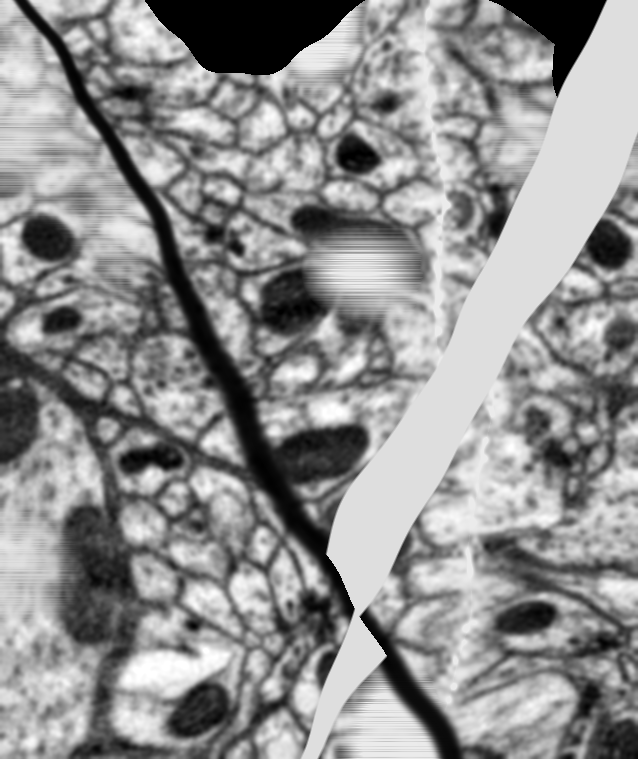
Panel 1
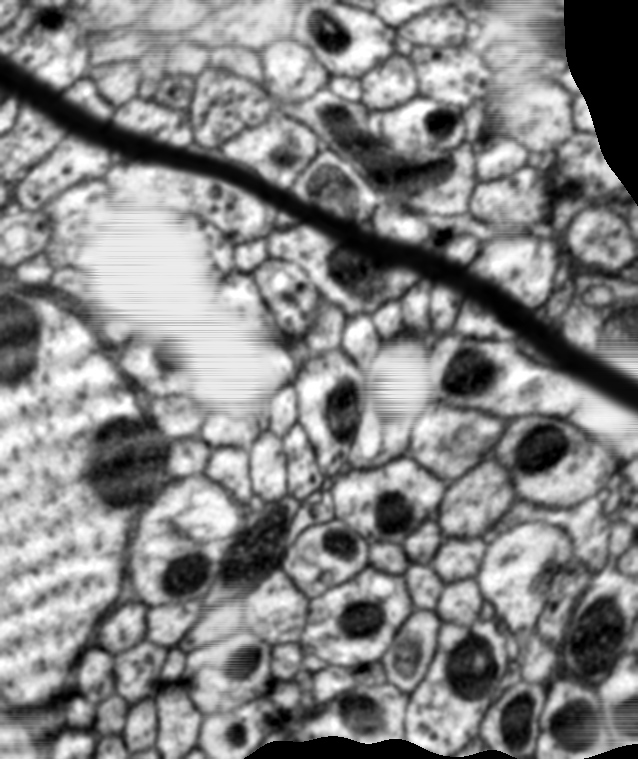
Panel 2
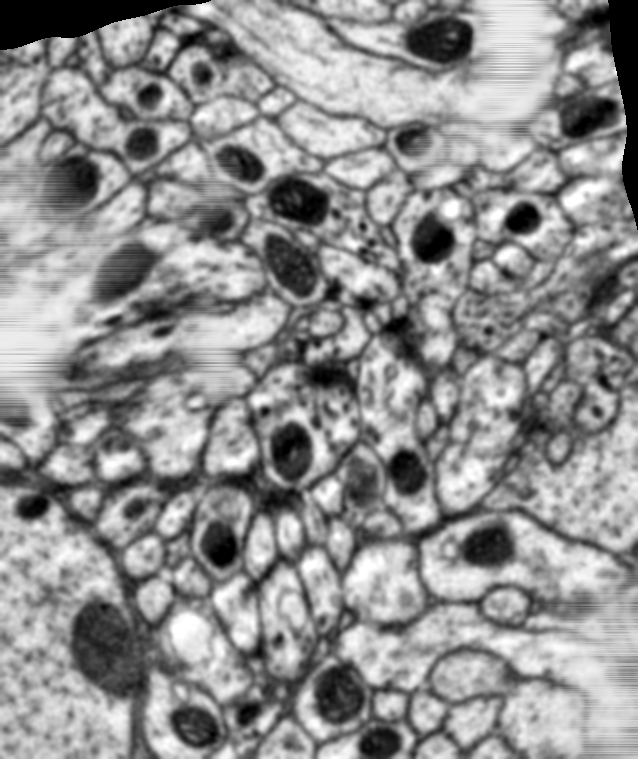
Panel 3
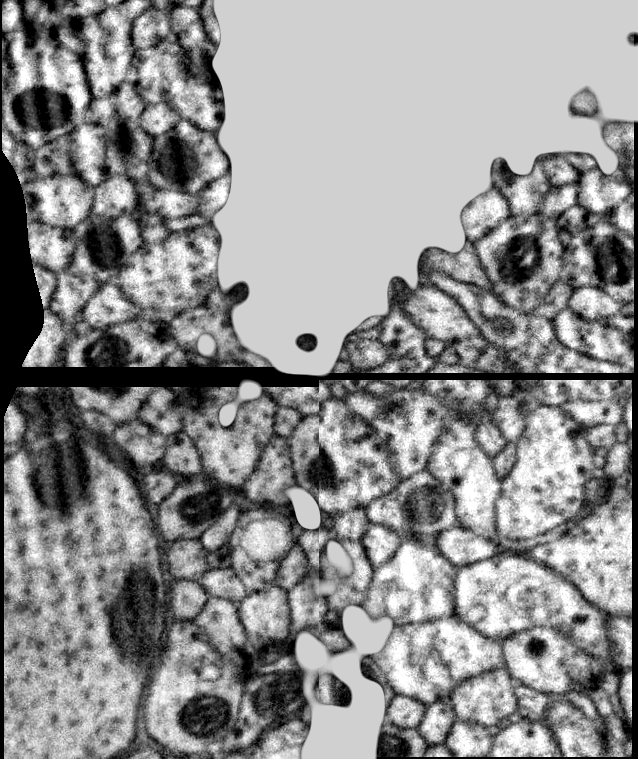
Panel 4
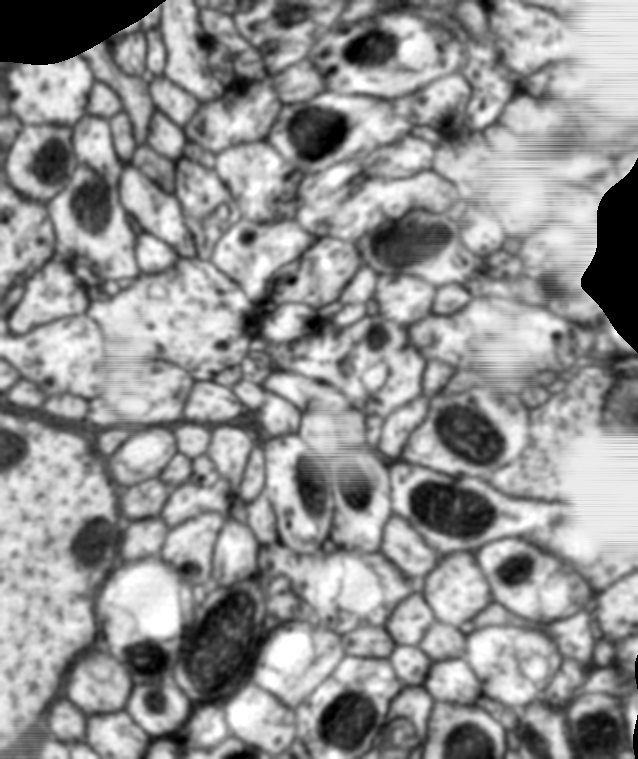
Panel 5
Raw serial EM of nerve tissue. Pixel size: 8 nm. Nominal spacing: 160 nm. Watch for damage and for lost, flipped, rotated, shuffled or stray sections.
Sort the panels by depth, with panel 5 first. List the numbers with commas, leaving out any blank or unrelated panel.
5, 2, 1, 4, 3

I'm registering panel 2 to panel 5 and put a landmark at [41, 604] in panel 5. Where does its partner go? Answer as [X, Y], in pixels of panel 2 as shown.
[60, 528]

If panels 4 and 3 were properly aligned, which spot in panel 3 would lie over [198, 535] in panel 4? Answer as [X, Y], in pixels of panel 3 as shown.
[148, 520]

